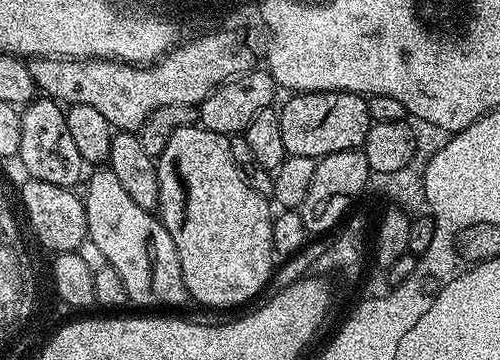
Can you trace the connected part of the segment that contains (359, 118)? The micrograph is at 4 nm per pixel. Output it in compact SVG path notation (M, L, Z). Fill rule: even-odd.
M320 91L291 96L286 106L281 106L278 118L284 135L284 147L291 157L304 155L321 159L336 151L362 149L372 124L369 100L361 93L348 91Z

